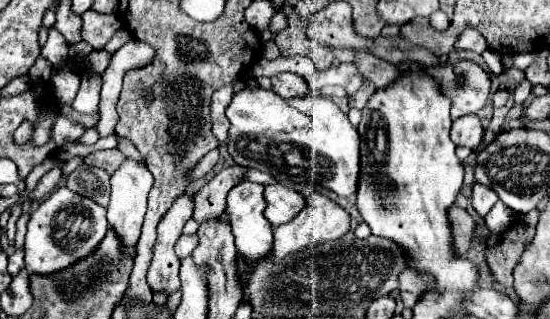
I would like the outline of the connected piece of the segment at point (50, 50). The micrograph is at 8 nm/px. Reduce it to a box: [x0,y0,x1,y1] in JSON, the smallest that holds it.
[41,28,67,68]

